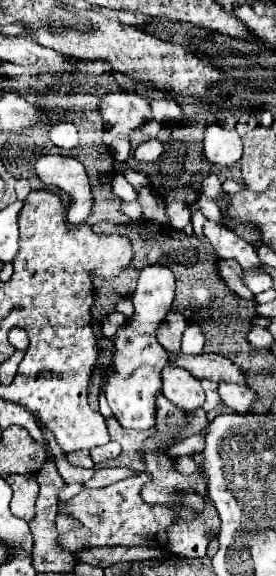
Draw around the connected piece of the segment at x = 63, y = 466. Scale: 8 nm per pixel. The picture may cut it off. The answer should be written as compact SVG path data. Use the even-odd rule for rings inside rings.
M43 431L43 437L45 437L45 441L49 443L49 447L51 447L53 455L55 455L57 471L59 471L59 475L61 475L61 479L63 479L65 483L83 483L85 479L91 479L91 477L93 477L95 469L75 467L75 465L71 465L71 463L67 461L67 457L65 457L65 455L63 455L63 451L61 451L61 447L57 447L55 437L51 435L51 431Z

